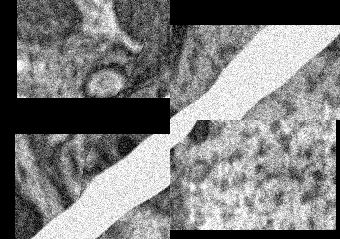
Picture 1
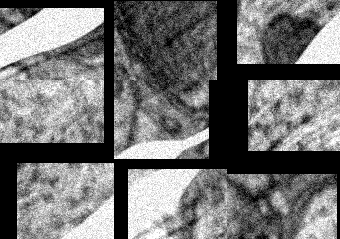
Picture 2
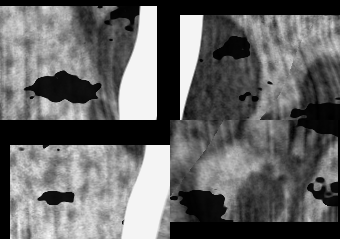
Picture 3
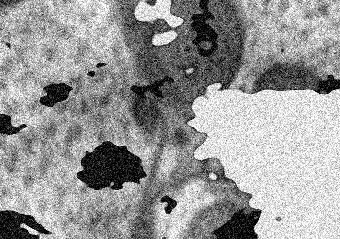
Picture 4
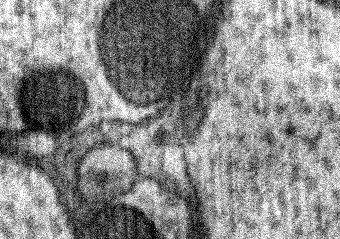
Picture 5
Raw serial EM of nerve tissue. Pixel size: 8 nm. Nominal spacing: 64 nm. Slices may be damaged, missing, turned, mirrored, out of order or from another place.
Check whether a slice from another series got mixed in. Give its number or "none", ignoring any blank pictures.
none

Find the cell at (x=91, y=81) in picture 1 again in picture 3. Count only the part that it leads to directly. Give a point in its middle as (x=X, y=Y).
(x=270, y=131)

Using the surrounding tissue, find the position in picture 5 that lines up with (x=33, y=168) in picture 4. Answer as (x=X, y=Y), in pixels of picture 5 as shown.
(x=306, y=168)

